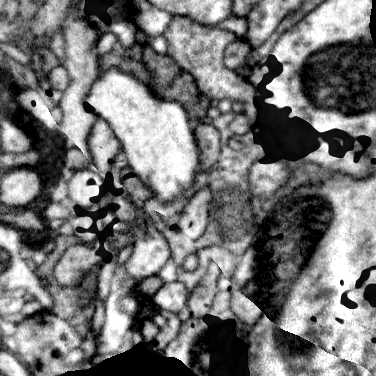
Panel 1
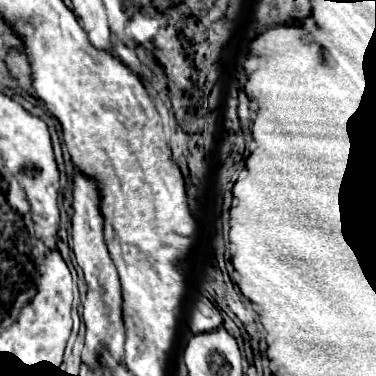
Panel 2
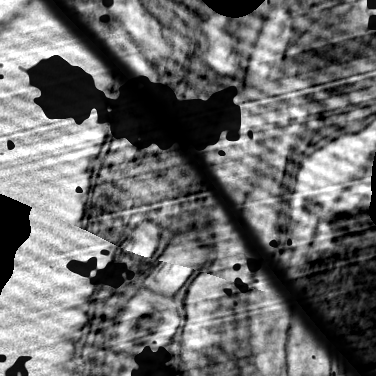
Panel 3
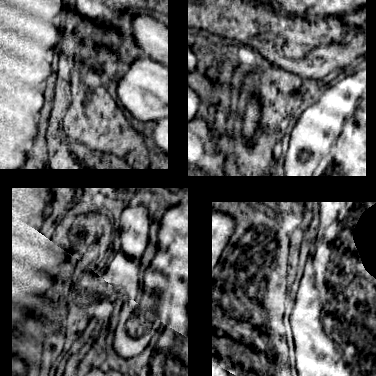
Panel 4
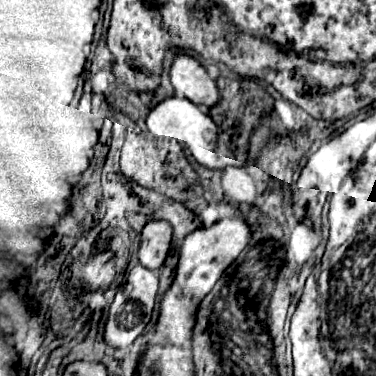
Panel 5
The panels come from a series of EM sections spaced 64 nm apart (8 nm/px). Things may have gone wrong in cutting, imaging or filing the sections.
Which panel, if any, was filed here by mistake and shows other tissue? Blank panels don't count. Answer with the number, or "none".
1

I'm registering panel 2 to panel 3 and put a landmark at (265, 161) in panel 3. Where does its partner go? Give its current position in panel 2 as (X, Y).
(91, 132)

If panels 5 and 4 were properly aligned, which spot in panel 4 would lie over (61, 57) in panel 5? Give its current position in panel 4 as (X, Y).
(32, 35)

